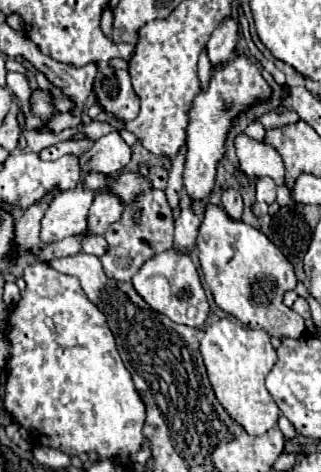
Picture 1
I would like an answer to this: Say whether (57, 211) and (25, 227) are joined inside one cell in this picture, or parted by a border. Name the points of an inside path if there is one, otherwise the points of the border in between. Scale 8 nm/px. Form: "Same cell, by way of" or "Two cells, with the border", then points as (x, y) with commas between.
Two cells, with the border (42, 244), (40, 240), (41, 221), (57, 193)

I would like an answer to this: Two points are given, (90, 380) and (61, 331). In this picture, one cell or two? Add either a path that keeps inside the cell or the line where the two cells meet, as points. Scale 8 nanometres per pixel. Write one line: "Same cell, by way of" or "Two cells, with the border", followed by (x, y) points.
Same cell, by way of (94, 356), (85, 336)

